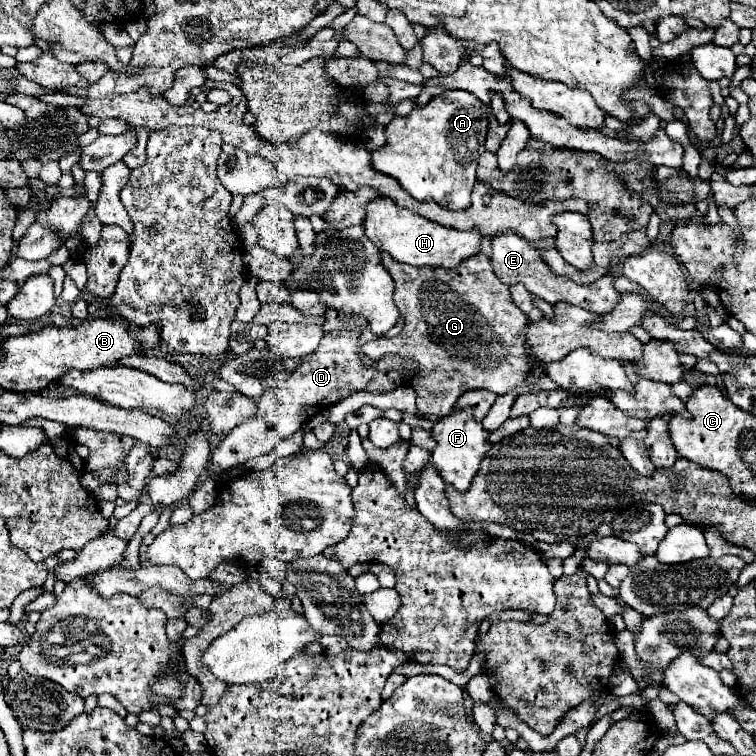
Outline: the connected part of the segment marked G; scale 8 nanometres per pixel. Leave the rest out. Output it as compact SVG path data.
M381 253L381 261L395 281L395 305L405 319L405 327L391 339L377 337L365 343L361 351L371 359L381 359L385 353L417 359L419 371L413 375L411 387L417 391L417 409L421 415L449 415L455 401L471 389L489 389L495 395L507 395L509 391L521 393L521 387L525 387L525 381L533 371L533 357L527 353L525 337L521 335L529 317L509 299L509 287L495 277L487 255L477 253L453 269L411 267L397 263L387 253Z

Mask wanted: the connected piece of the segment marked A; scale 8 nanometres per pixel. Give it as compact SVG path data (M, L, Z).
M445 91L407 117L393 117L385 127L385 137L385 145L371 153L375 171L397 179L417 201L433 197L453 209L469 207L477 159L485 151L487 137L487 111L477 97L467 91Z

